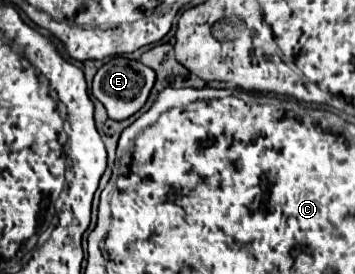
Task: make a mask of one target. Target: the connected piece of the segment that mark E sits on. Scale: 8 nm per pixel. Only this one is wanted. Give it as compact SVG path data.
M113 57L107 61L93 79L93 95L105 105L107 115L115 121L129 119L135 115L147 101L155 83L155 71L145 67L141 61L133 61L129 57Z

